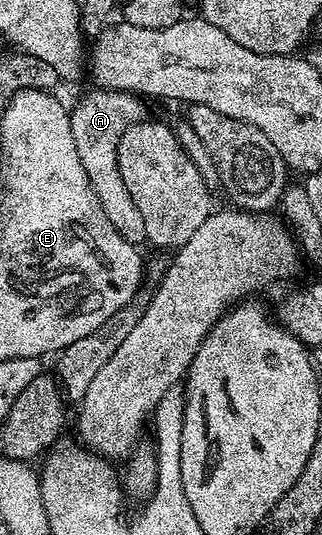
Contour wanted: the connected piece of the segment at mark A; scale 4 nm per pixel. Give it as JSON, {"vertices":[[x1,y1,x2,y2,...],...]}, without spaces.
{"vertices":[[94,89,76,104,70,111,71,131,77,144,77,156,81,156,81,165,85,168,85,176,89,176,89,184,93,184,93,192,97,192,97,200,101,200,101,208,105,208,105,216,109,216,109,224,121,232,125,240,136,244,147,242,145,223,141,212,137,212,137,204,133,204,133,196,129,196,129,188,125,188,125,180,121,180,121,168,117,168,117,152,125,132,131,126,144,121,142,97,126,94,124,90]]}

